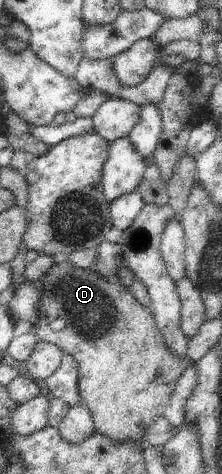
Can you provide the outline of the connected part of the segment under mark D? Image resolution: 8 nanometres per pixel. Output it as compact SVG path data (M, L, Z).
M59 258L48 273L43 275L40 280L42 283L39 285L42 286L44 291L42 300L40 301L40 322L35 325L36 335L41 341L47 341L48 343L57 345L63 350L65 355L71 355L77 361L79 403L81 405L87 405L87 408L90 410L94 422L94 432L106 436L117 445L127 443L128 441L132 441L137 445L143 445L147 429L153 424L156 418L161 416L162 411L171 400L171 395L173 394L179 377L185 372L185 369L194 362L187 356L175 356L168 349L163 334L161 334L161 331L156 327L153 312L151 312L149 308L139 304L131 291L121 286L117 279L100 279L95 273L89 273L88 270L74 267L71 263L65 261L64 258Z

